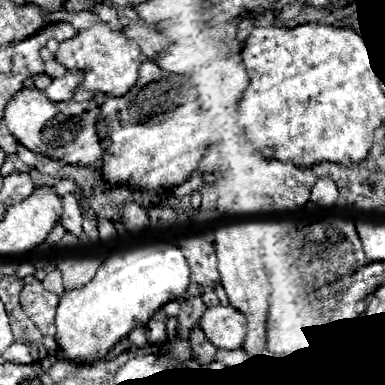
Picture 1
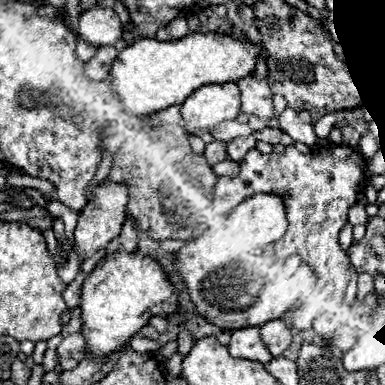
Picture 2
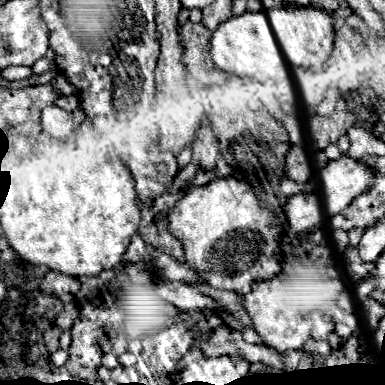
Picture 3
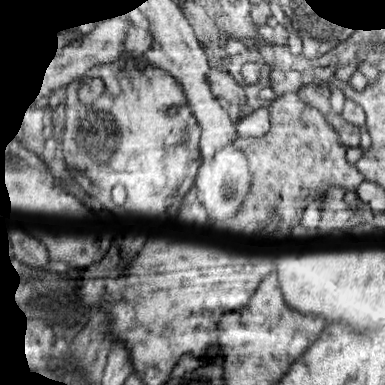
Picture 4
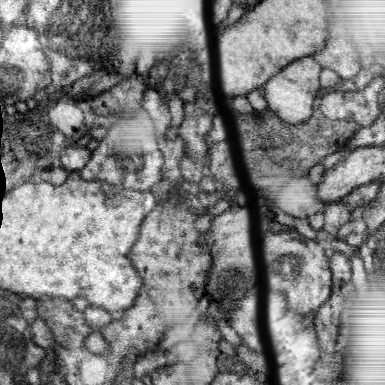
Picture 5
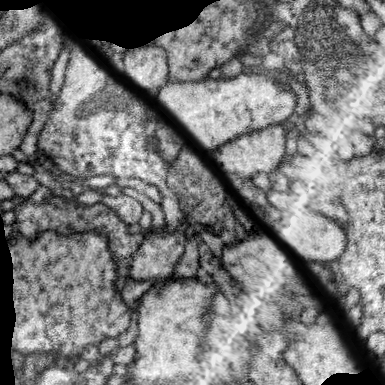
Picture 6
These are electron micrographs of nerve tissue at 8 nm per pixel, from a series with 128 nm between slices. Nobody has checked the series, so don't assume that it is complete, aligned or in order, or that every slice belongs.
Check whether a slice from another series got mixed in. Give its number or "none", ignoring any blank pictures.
4

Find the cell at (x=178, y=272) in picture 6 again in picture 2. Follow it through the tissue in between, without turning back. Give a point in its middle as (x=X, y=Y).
(x=128, y=232)

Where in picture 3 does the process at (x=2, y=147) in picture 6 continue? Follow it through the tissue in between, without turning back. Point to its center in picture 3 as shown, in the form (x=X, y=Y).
(x=18, y=35)

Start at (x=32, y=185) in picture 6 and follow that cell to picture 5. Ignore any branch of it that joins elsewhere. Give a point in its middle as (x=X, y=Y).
(x=72, y=158)

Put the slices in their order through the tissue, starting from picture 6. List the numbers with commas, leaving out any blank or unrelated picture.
6, 2, 3, 1, 5

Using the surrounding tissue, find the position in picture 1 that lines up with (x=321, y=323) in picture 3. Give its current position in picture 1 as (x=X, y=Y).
(x=59, y=50)

